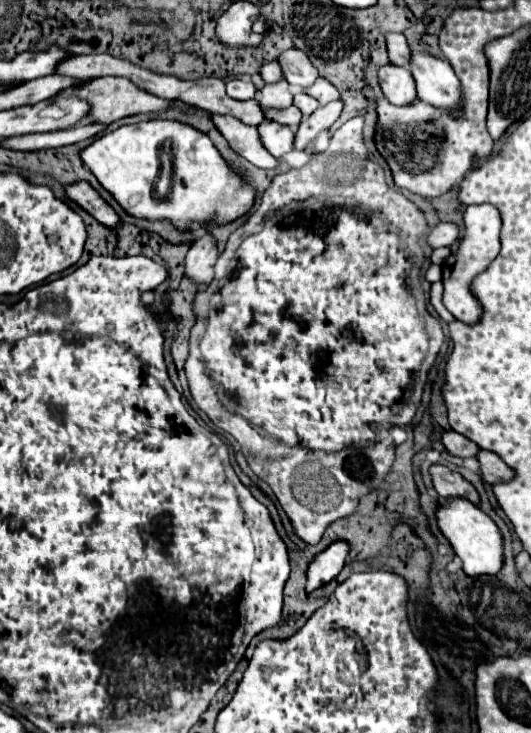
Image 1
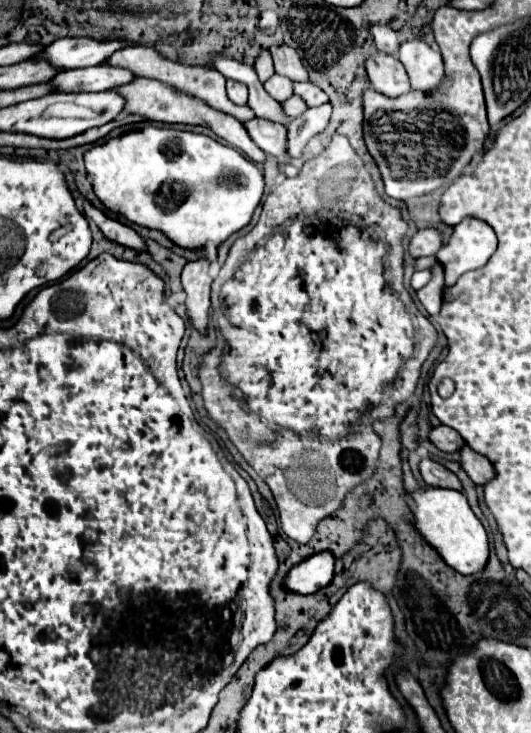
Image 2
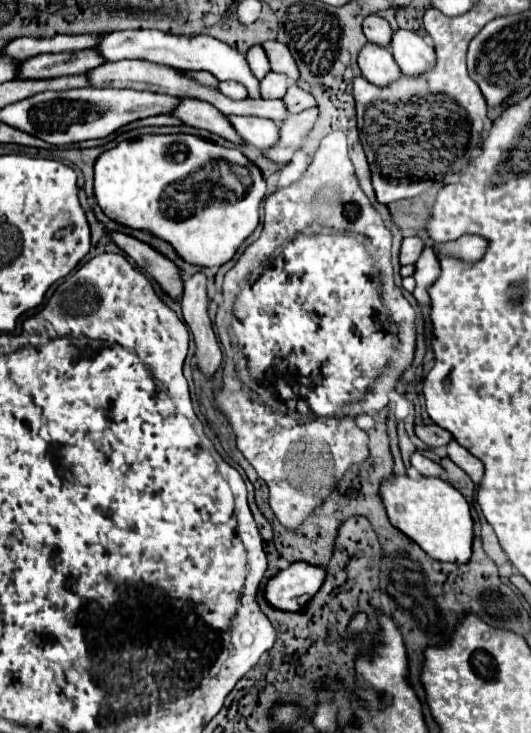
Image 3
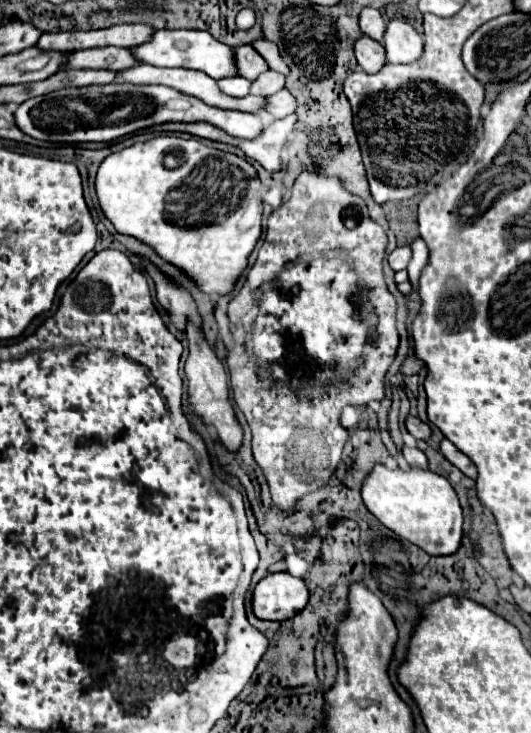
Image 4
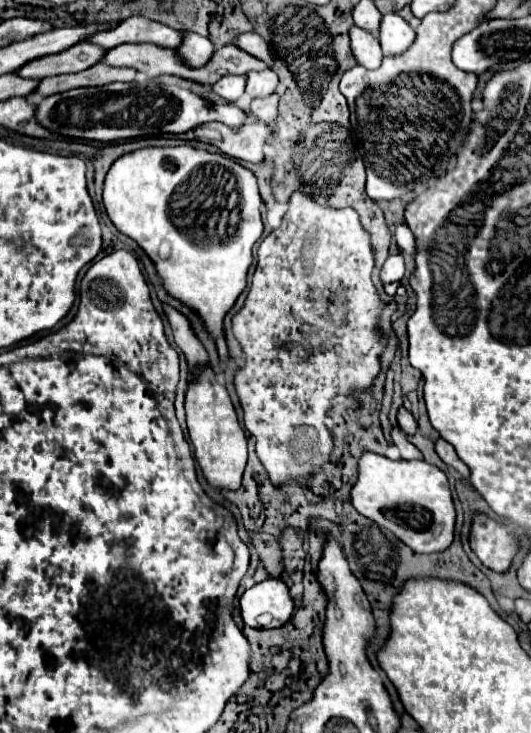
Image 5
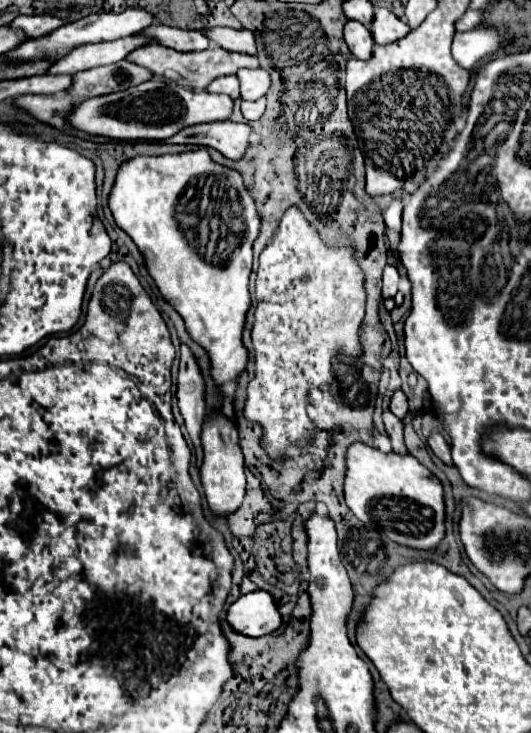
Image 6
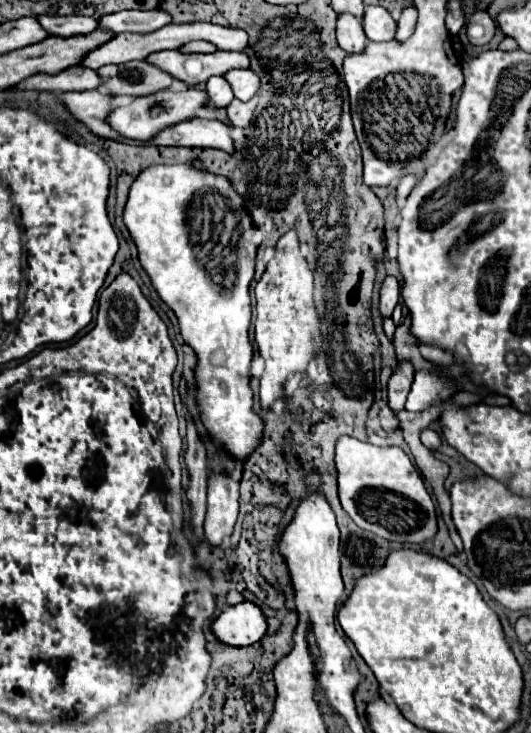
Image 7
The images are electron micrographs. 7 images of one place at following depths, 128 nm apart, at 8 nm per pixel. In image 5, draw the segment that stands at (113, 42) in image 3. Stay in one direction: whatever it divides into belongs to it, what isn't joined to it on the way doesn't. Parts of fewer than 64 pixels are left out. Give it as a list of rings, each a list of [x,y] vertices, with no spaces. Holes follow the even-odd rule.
[[[182,32],[182,36],[184,44],[176,48],[176,56],[182,64],[188,64],[190,68],[202,68],[208,64],[208,60],[212,60],[216,48],[206,36],[200,36],[196,32]]]

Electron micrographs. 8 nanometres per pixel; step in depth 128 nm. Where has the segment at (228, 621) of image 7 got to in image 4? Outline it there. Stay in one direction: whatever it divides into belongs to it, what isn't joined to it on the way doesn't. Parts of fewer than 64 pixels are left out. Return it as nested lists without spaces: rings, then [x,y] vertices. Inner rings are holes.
[[[274,572],[258,582],[252,596],[254,614],[264,620],[288,620],[308,602],[308,584],[290,572]]]

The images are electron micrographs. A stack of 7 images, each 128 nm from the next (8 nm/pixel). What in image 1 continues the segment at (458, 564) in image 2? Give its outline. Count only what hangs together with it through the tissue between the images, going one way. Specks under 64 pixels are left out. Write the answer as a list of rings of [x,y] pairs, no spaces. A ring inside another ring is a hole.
[[[448,500],[448,506],[440,506],[436,512],[438,526],[444,536],[454,546],[456,556],[462,560],[462,568],[468,576],[482,576],[482,574],[496,574],[504,566],[504,538],[496,522],[484,514],[478,506],[472,506],[468,500]]]

